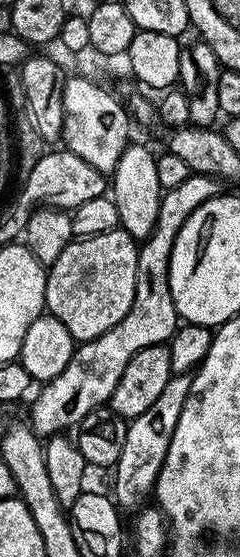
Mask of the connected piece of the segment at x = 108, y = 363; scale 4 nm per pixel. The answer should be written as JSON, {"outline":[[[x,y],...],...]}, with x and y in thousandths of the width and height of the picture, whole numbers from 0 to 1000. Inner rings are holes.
{"outline":[[[804,312],[754,327],[754,334],[692,339],[679,361],[654,377],[654,399],[608,431],[579,438],[571,463],[571,513],[554,528],[554,549],[538,549],[538,564],[471,585],[471,592],[438,592],[400,610],[342,612],[296,639],[288,657],[238,671],[238,679],[192,684],[163,704],[163,713],[129,725],[121,761],[167,785],[208,786],[267,772],[308,770],[392,732],[442,727],[458,720],[471,700],[504,686],[504,671],[538,657],[546,645],[575,632],[633,625],[658,618],[696,618],[750,587],[754,569],[729,553],[721,528],[704,513],[704,485],[713,458],[738,420],[754,406],[854,363],[917,350],[921,330],[892,316]]]}

